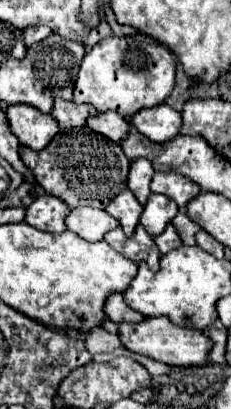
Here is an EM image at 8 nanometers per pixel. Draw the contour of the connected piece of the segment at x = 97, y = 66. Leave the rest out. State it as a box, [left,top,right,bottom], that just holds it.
[73,36,175,120]

